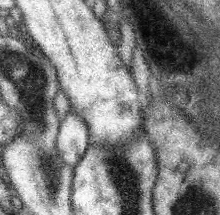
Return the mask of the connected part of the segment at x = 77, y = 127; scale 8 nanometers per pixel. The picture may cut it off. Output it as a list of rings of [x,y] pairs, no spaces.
[[[71,109],[61,123],[58,136],[58,150],[67,164],[75,167],[78,165],[91,146],[90,136],[90,125]]]

